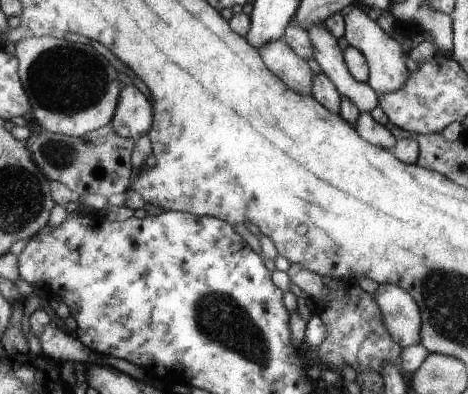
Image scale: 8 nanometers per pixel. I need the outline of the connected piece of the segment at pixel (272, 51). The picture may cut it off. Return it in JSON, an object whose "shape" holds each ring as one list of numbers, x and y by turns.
{"shape":[[284,39,269,41,259,52,267,68,281,78,290,89,299,94,313,95,314,73,310,65]]}

